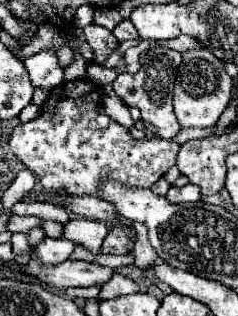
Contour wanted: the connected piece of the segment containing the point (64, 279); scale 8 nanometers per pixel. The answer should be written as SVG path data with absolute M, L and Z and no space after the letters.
M31 261L23 273L45 281L49 287L67 289L67 287L89 287L89 285L103 285L113 277L111 267L103 267L99 263L87 261L65 261L55 267L45 267L39 261Z

